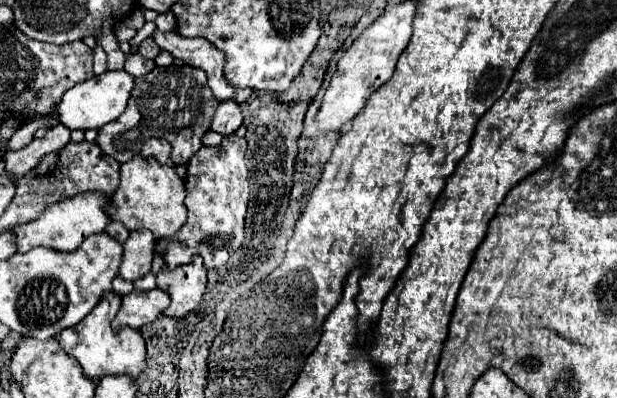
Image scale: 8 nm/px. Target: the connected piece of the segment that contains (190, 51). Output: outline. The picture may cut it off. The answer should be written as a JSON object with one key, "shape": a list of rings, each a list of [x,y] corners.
{"shape":[[[155,29],[151,37],[159,45],[161,51],[169,51],[173,57],[183,59],[187,65],[201,67],[207,73],[209,87],[219,101],[235,101],[241,105],[253,93],[251,89],[239,89],[239,87],[231,87],[229,83],[225,83],[223,53],[215,51],[215,47],[211,47],[211,43],[207,43],[205,39],[199,39],[199,37],[189,39],[177,33],[163,33],[159,29]]]}

